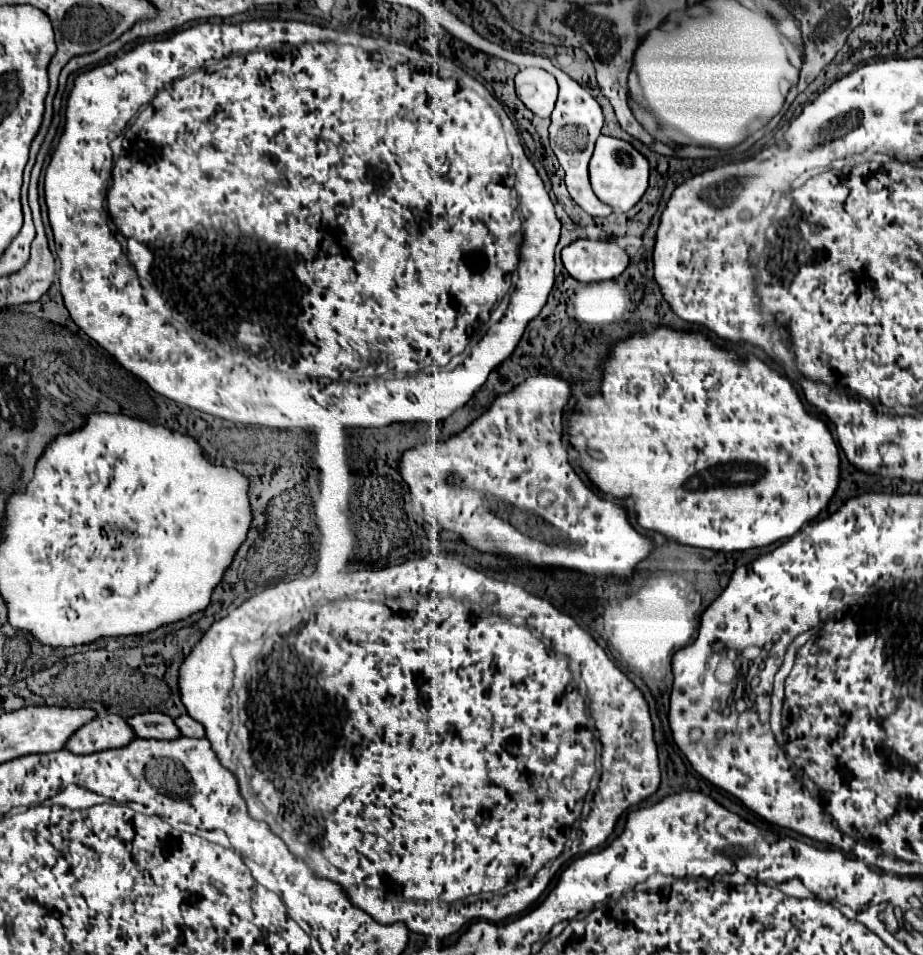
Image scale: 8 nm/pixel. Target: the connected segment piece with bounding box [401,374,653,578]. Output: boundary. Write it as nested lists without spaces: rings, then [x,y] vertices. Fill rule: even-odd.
[[[545,374],[529,378],[513,392],[499,396],[493,406],[461,434],[451,436],[447,442],[425,444],[407,450],[401,456],[401,476],[411,486],[411,490],[415,490],[413,502],[421,506],[427,522],[437,522],[439,528],[457,532],[467,544],[483,553],[511,557],[519,562],[569,566],[595,576],[613,574],[627,578],[635,564],[649,556],[653,542],[647,536],[641,536],[629,524],[623,506],[609,502],[607,498],[599,498],[579,480],[579,476],[573,474],[567,448],[561,444],[561,414],[567,398],[569,384],[565,380]],[[543,490],[555,494],[555,502],[545,508],[537,502],[537,496]]]

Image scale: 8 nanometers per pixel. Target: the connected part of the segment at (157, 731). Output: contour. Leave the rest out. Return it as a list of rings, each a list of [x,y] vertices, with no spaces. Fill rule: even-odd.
[[[147,712],[147,714],[135,714],[127,720],[131,730],[137,738],[155,738],[155,740],[175,740],[179,738],[179,730],[175,730],[173,718],[159,714],[159,712]]]

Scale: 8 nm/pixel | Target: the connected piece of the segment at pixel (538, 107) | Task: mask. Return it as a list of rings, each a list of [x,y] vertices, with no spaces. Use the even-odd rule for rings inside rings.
[[[523,68],[515,76],[519,100],[539,118],[549,118],[557,100],[557,82],[539,68]]]

